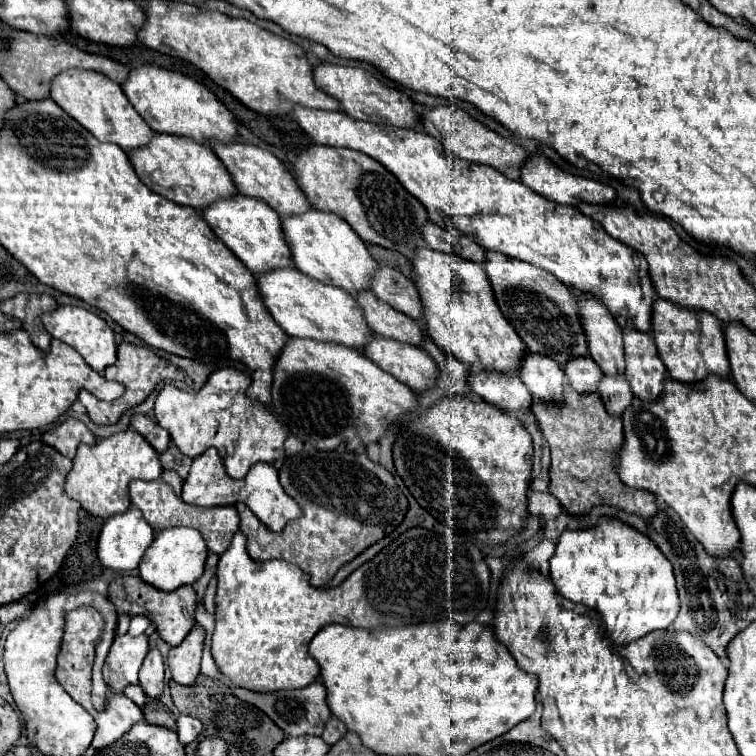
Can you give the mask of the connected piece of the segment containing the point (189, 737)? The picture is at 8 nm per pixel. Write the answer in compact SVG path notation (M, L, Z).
M179 715L177 717L177 735L179 735L179 741L183 745L195 741L201 731L203 731L203 725L195 717L191 717L191 715Z

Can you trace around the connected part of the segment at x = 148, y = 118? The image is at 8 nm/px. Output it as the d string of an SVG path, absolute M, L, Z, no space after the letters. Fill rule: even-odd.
M149 63L139 65L131 69L127 79L121 83L121 89L135 107L135 111L157 133L183 135L205 145L209 145L213 139L227 143L237 135L235 119L227 111L227 107L219 103L219 99L205 85L179 71L171 71Z

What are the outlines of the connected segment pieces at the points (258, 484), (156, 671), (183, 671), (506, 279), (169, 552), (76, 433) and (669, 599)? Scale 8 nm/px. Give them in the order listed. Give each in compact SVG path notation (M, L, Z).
M207 449L203 455L193 459L193 465L189 469L189 475L183 483L183 493L181 493L183 501L189 505L199 505L199 507L217 507L217 505L233 505L237 501L245 503L259 521L263 521L271 531L279 531L287 525L287 521L299 517L301 509L299 505L295 505L295 501L291 497L287 497L287 493L283 491L283 487L279 485L277 479L277 469L269 463L259 463L253 465L249 475L245 479L231 479L225 471L223 465L223 457L215 451L215 449Z
M151 647L139 671L139 685L149 699L159 699L159 695L163 693L163 671L165 667L161 651L157 647Z
M201 627L191 629L191 633L185 637L185 641L169 651L169 669L173 673L173 681L179 685L191 687L195 685L195 679L199 675L199 663L201 663L201 651L203 651L203 639L205 633Z
M487 251L483 269L491 281L501 313L529 351L553 357L561 365L567 357L587 353L587 341L577 319L577 303L567 285L543 269L535 269L533 265L515 261L513 257L503 257L503 253L495 251Z
M169 527L157 533L155 541L149 545L143 561L139 563L141 579L157 589L171 591L181 585L193 585L201 575L207 559L207 545L201 533L193 527Z
M65 419L61 425L57 425L53 431L43 433L43 441L51 447L55 447L59 453L63 453L65 457L73 459L77 453L77 445L83 441L87 445L95 445L95 435L85 427L85 423L81 423L79 419Z
M601 515L597 525L589 529L563 531L549 563L551 563L551 577L555 577L559 593L563 593L563 597L575 603L583 603L589 609L597 609L607 625L607 635L617 645L639 639L655 629L667 629L679 613L675 575L667 557L663 557L663 553L657 549L655 543L649 541L645 533L639 533L635 527L623 523L613 515Z

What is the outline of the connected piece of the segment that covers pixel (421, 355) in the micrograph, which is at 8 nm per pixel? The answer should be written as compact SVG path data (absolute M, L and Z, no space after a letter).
M371 335L361 351L383 371L415 391L435 385L435 361L415 345L387 339L381 335Z

